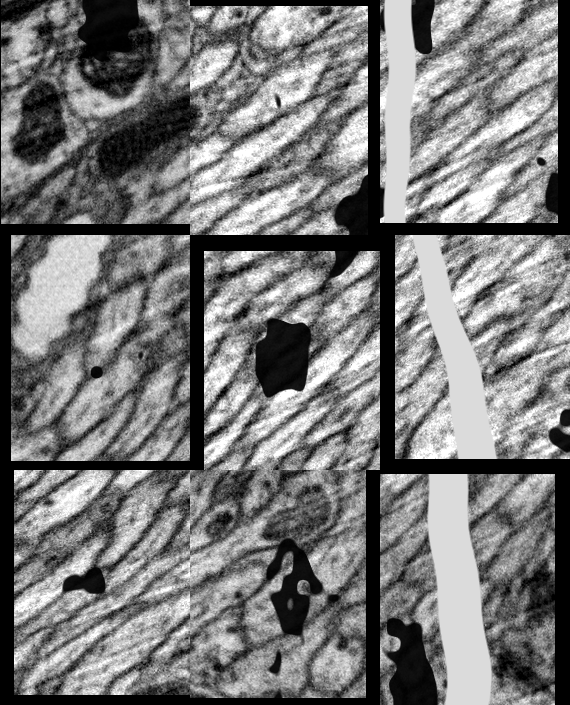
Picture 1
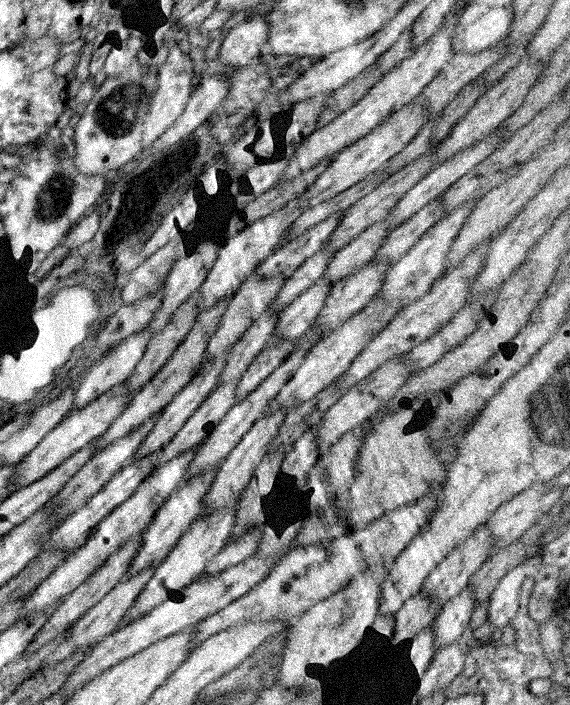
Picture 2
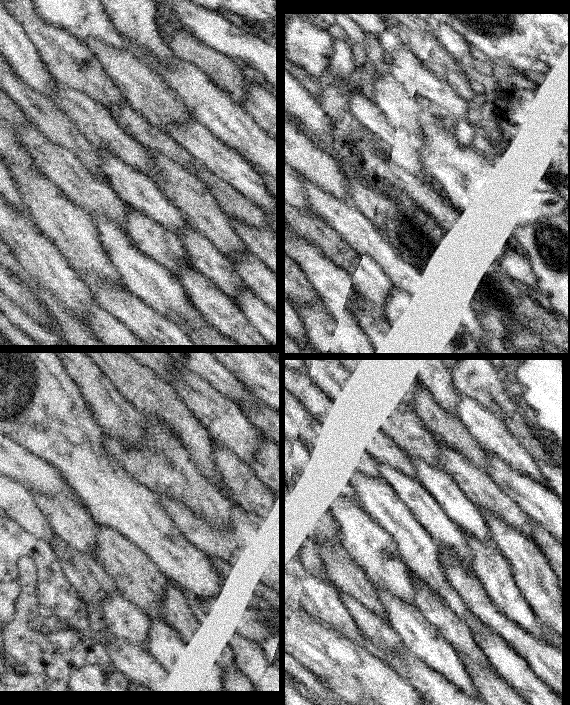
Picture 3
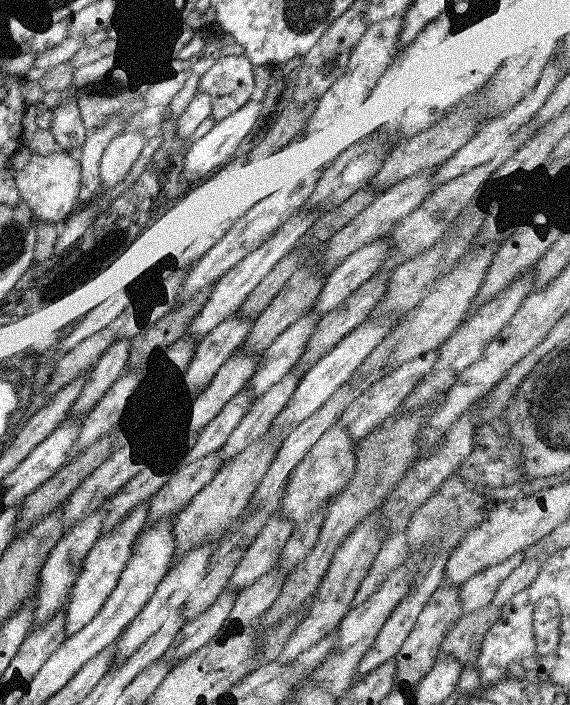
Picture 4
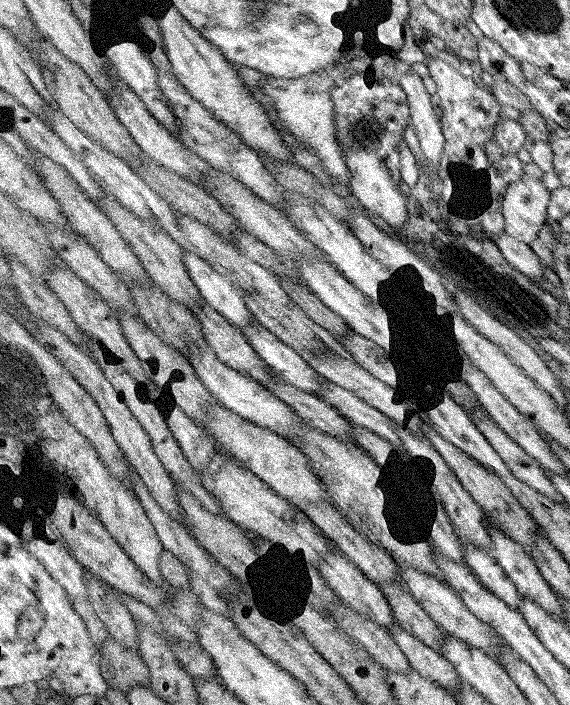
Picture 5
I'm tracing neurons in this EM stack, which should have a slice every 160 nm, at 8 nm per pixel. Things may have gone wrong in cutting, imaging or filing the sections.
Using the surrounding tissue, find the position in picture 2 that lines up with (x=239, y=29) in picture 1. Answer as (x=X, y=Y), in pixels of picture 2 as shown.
(x=269, y=30)

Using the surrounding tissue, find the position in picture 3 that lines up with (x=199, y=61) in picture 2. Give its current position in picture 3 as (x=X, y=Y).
(x=343, y=40)

